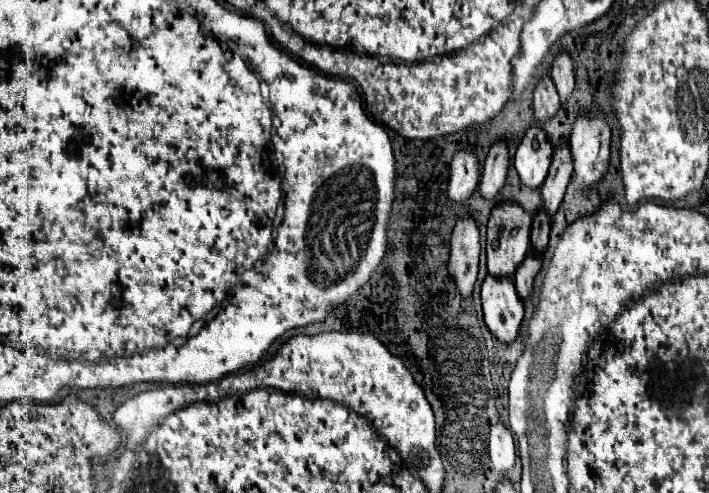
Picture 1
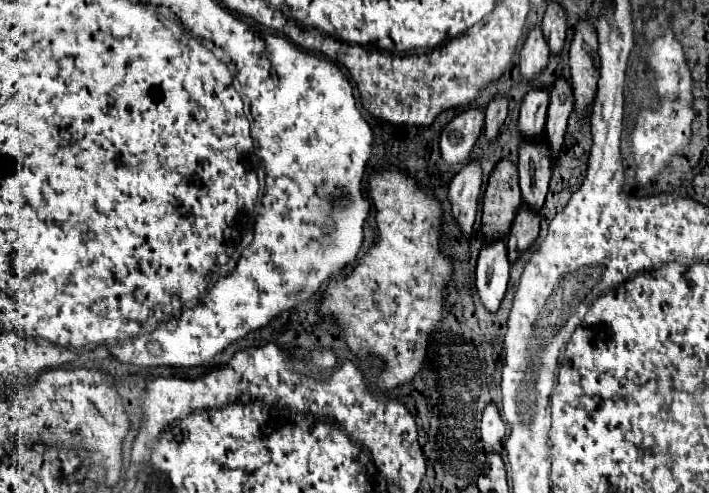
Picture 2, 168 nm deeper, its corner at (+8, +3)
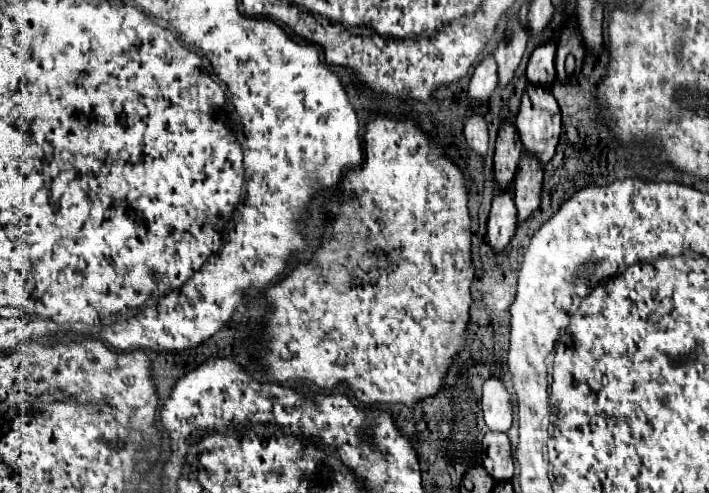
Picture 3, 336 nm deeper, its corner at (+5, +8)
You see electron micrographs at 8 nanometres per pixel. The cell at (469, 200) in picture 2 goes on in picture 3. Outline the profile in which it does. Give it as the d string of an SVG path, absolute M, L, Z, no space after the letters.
M472 115L466 119L464 123L464 137L470 149L474 149L478 155L486 155L488 149L488 127L484 117L480 115Z

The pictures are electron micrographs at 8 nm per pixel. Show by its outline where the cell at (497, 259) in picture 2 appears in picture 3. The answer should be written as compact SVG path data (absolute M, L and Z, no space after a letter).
M496 195L488 219L488 239L496 255L502 255L516 233L516 207L512 195Z

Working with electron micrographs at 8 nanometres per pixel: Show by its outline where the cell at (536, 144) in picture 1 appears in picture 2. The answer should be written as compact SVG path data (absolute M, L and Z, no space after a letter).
M529 90L521 104L521 118L519 118L519 130L525 138L537 138L545 130L547 120L547 106L549 106L549 90Z

